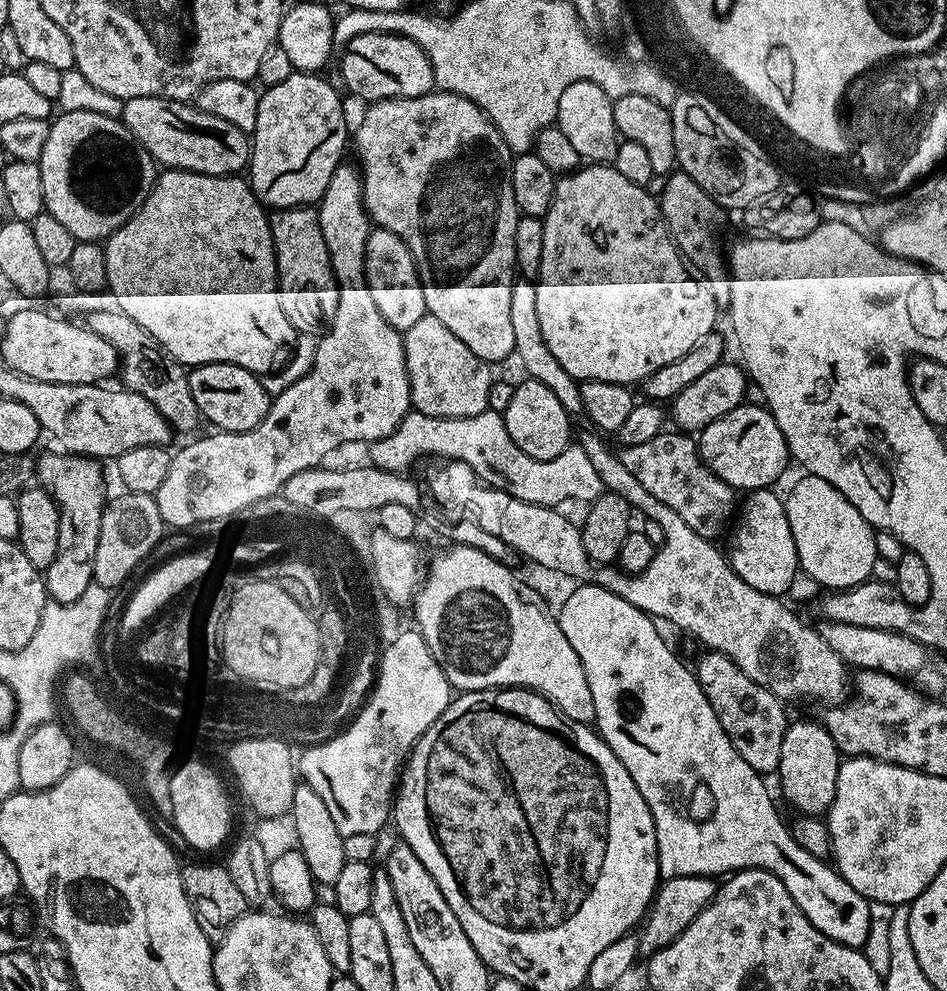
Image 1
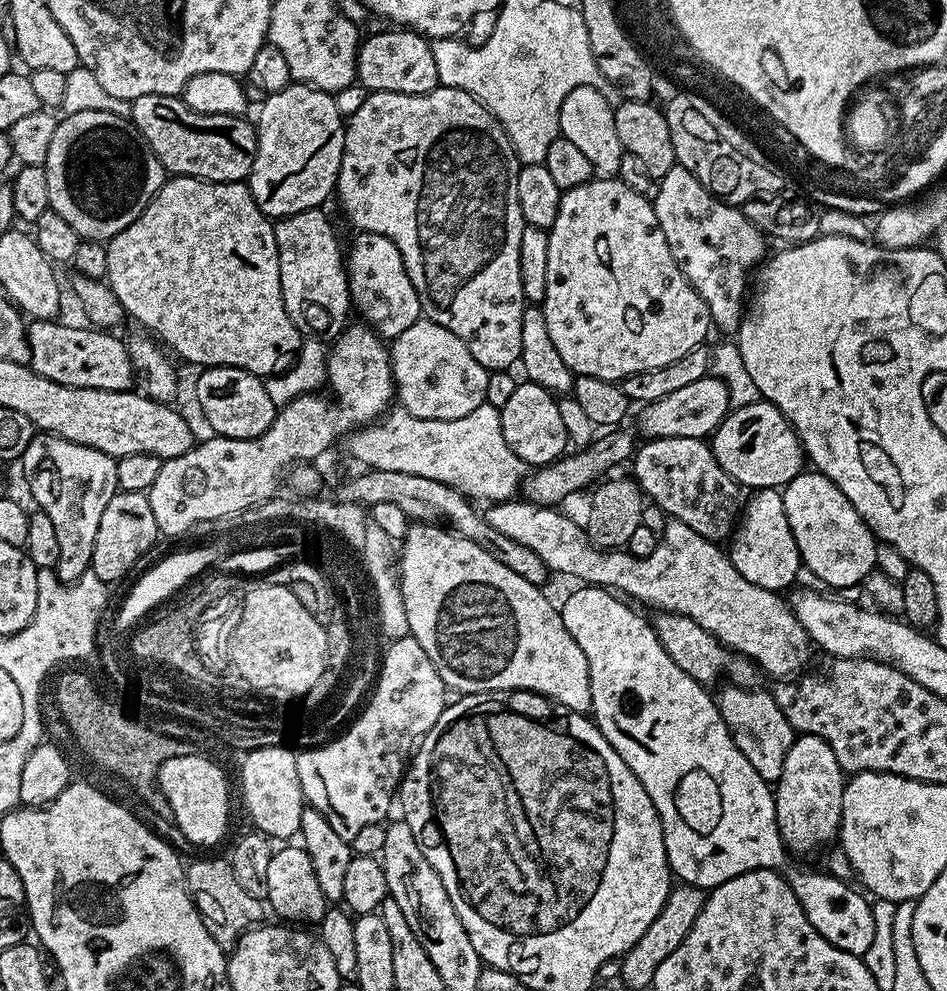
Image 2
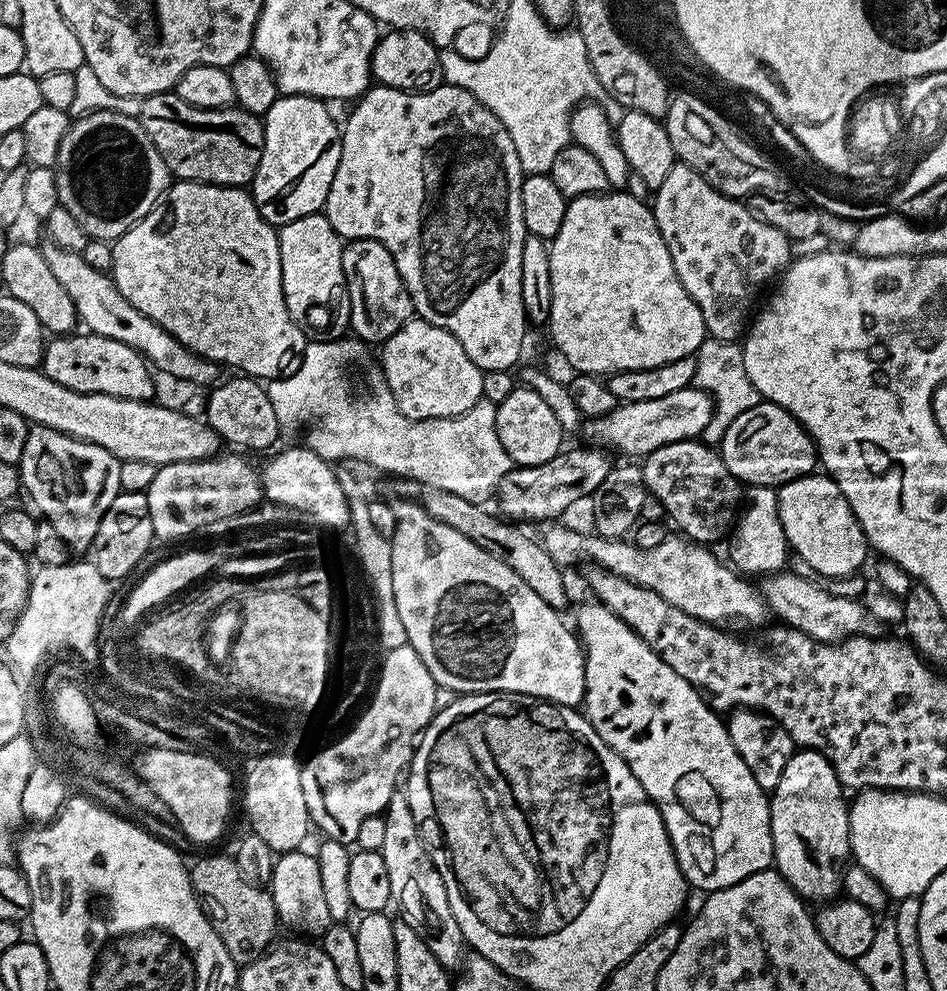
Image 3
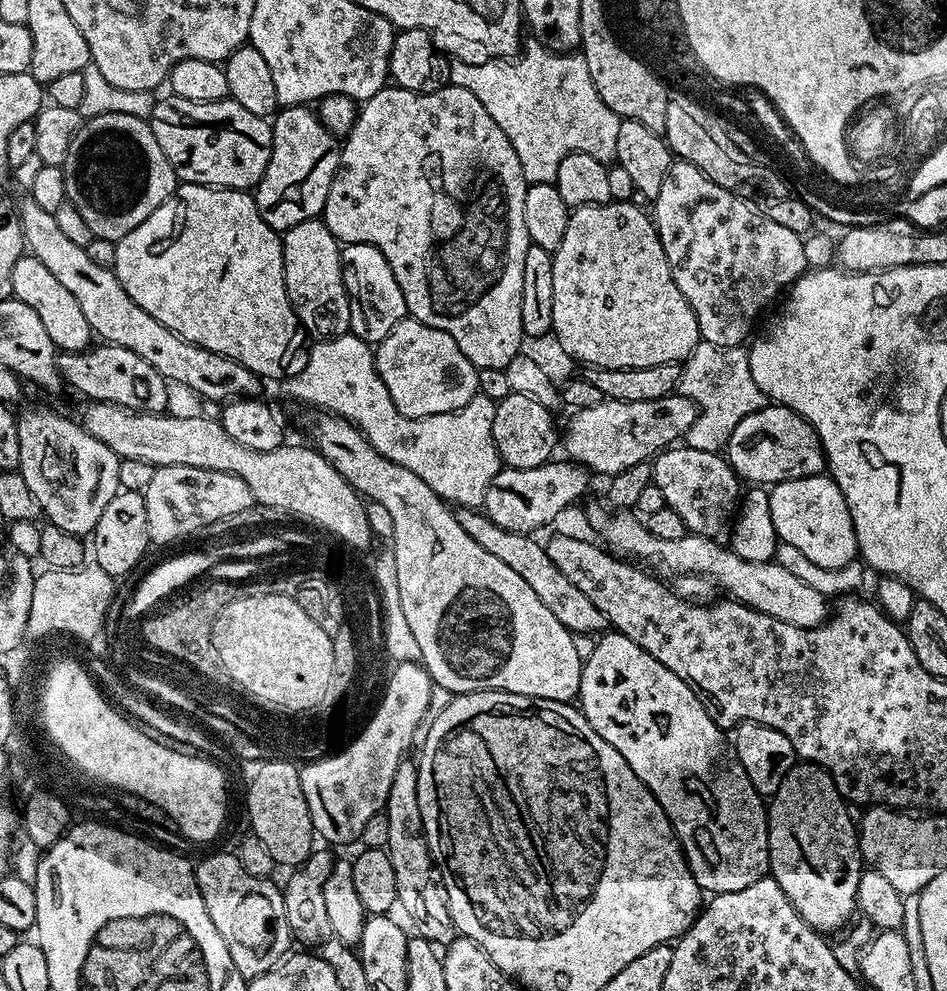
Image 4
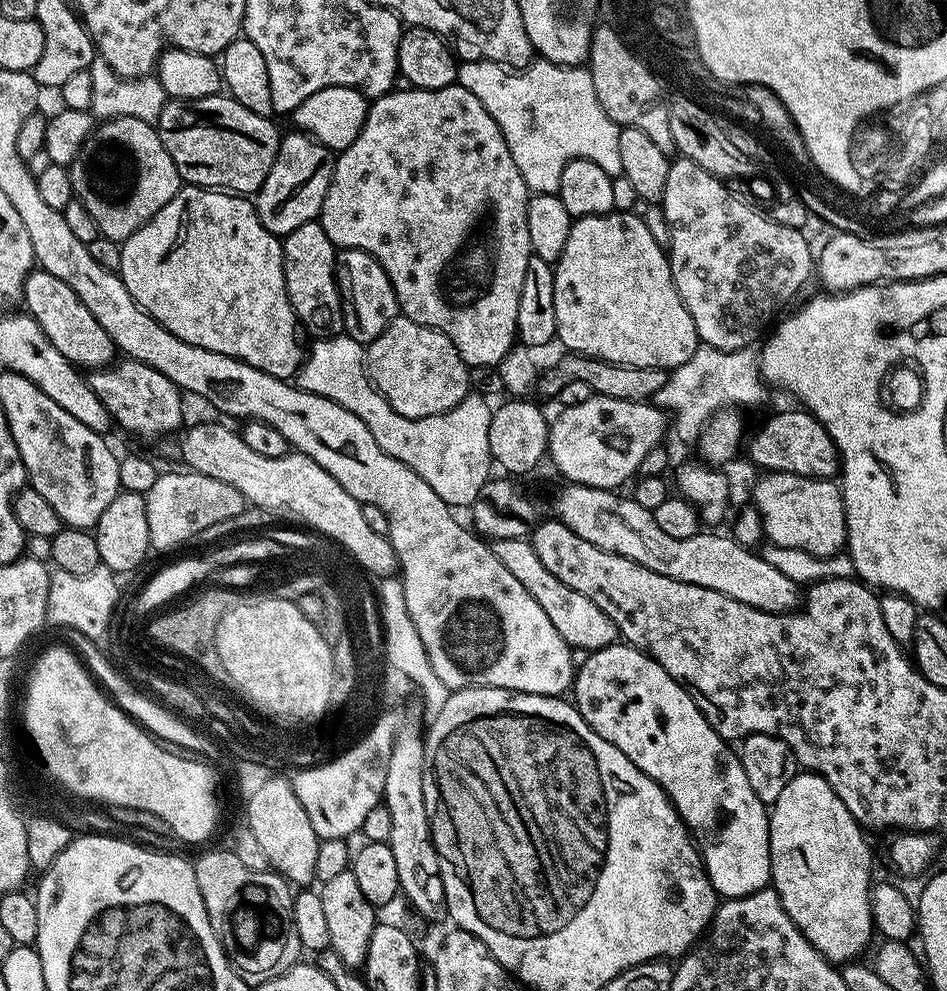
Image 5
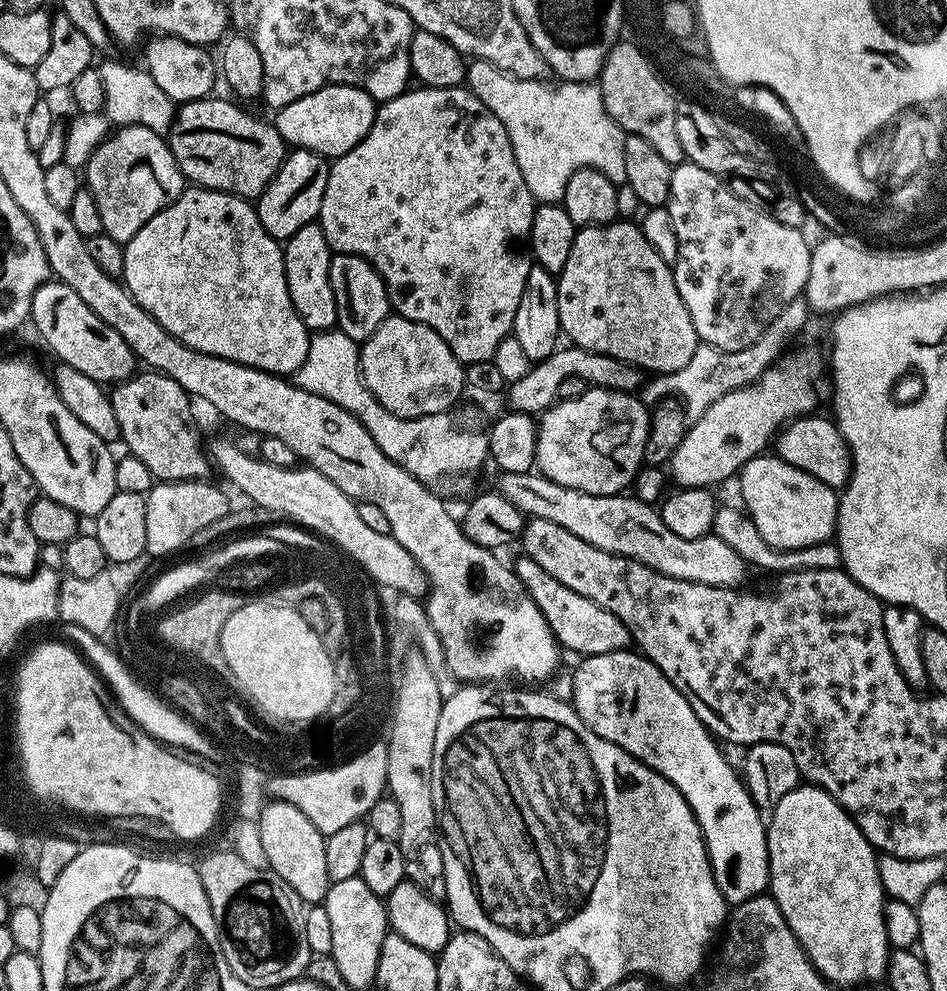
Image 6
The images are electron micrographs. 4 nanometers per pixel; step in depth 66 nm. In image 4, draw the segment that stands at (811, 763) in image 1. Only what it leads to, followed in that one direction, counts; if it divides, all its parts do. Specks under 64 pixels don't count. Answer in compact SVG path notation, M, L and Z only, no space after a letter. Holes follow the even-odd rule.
M800 762L770 798L766 811L769 873L778 882L778 886L782 886L782 894L790 898L794 910L802 914L804 921L815 932L829 934L828 932L838 931L844 923L847 925L853 919L852 915L857 915L856 895L858 878L862 871L858 824L854 816L852 820L851 814L848 813L849 805L834 786L826 769L819 768L817 764Z

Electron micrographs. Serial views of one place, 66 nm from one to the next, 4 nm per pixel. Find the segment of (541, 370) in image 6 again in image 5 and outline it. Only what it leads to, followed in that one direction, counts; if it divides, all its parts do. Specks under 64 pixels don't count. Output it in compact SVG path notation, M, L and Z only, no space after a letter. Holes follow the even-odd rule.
M564 354L553 368L544 368L538 381L538 392L544 396L559 397L562 386L570 386L570 382L583 382L590 386L590 390L597 396L618 398L622 402L638 402L639 404L651 401L662 386L666 386L668 372L654 366L626 366L625 364L611 364L593 356L578 356Z

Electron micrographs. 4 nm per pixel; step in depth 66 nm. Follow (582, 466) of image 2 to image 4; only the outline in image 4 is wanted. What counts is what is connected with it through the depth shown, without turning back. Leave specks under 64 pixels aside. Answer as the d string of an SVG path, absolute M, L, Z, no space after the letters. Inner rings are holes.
M564 458L533 468L504 466L486 486L482 511L502 530L532 534L537 531L535 528L548 528L563 508L575 505L575 500L587 490L588 479L590 473L584 465Z

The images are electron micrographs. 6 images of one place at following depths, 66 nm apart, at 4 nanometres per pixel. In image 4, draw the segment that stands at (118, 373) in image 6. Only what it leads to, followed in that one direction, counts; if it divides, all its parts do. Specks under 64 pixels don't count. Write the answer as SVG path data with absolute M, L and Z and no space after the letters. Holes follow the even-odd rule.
M25 254L14 262L12 296L26 302L26 306L38 314L46 334L50 334L50 342L54 342L60 352L83 352L93 343L94 333L90 322L86 322L86 314L82 314L82 306L78 306L74 294L70 294L70 290L66 290L66 286L62 286L38 258Z

